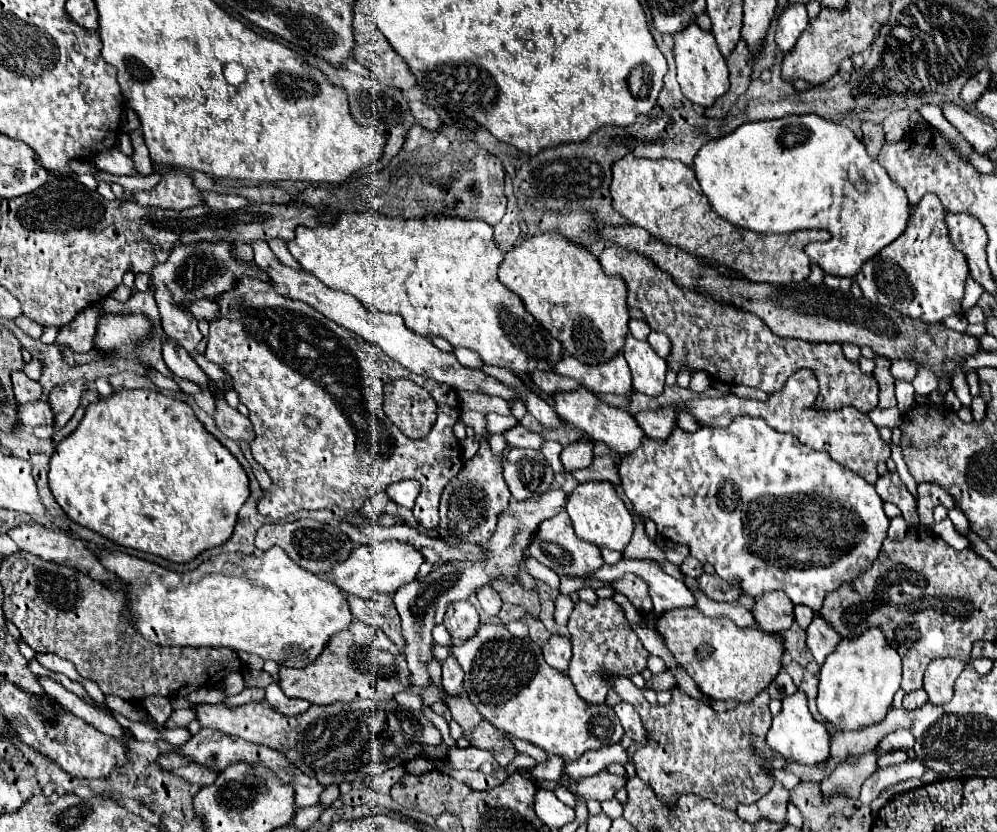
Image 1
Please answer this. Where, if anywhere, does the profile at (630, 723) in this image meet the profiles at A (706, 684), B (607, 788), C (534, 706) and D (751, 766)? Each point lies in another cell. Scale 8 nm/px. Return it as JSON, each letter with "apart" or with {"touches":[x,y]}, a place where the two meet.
{"A":"apart","B":"apart","C":{"touches":[618,720]},"D":{"touches":[641,720]}}

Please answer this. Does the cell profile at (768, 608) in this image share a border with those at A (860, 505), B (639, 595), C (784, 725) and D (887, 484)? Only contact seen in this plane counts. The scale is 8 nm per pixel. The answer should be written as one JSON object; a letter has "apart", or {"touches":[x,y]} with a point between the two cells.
{"A":{"touches":[780,591]},"B":"apart","C":"apart","D":"apart"}

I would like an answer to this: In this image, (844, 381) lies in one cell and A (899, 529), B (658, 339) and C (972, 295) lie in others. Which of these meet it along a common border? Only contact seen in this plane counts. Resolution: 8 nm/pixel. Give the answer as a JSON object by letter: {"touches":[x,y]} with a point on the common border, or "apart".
{"A":"apart","B":{"touches":[669,340]},"C":"apart"}

